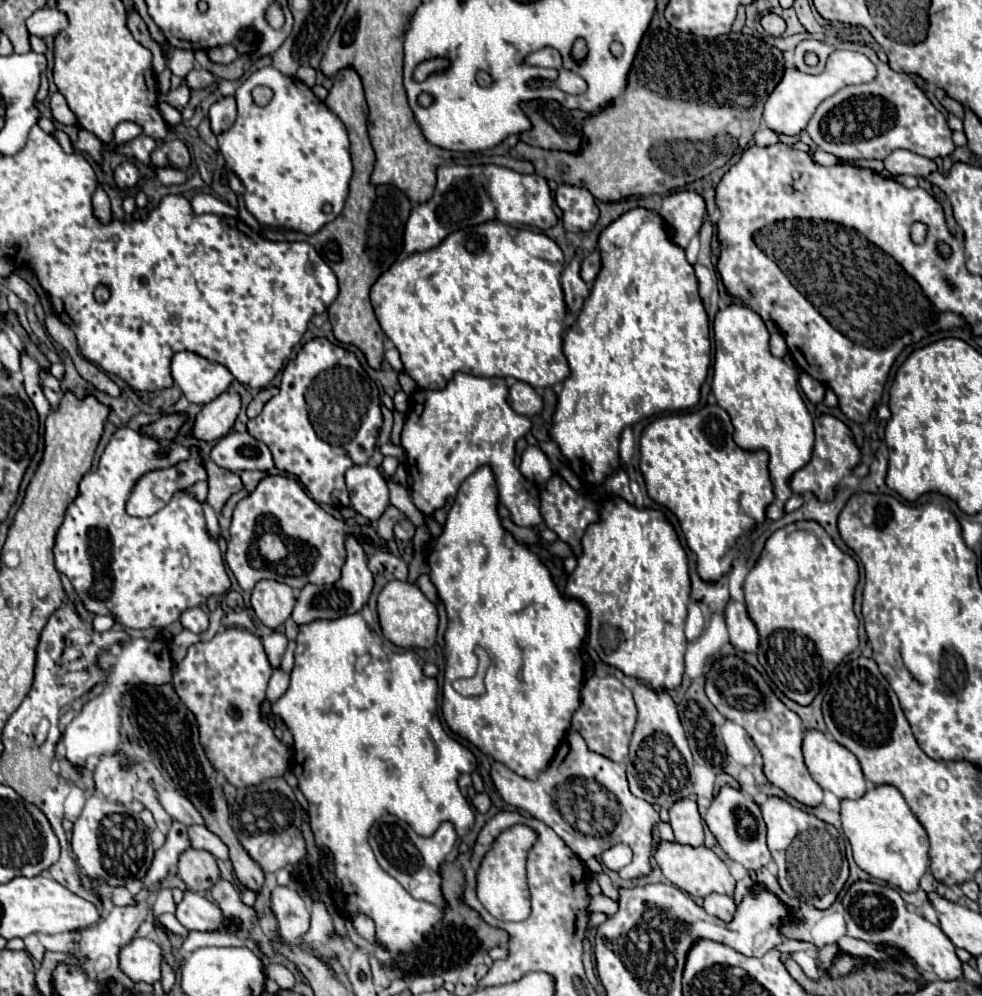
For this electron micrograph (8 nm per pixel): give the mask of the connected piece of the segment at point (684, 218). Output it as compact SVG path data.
M677 192L663 200L659 208L659 216L671 240L677 246L687 248L687 244L703 224L705 202L695 192Z

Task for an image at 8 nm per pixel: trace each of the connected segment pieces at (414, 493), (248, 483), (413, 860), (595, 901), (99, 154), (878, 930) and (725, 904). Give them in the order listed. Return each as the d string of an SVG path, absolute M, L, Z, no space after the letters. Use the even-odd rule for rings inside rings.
M455 374L443 390L419 390L411 394L407 422L401 444L407 450L407 464L413 484L409 488L413 504L431 516L443 508L447 496L455 496L461 482L481 466L491 466L499 502L511 512L517 526L537 526L543 522L539 512L539 490L525 480L515 466L515 442L531 430L531 420L519 416L507 404L503 378L477 378Z
M243 472L241 474L241 480L243 480L245 488L249 492L253 492L257 488L257 484L261 482L261 478L265 478L265 476L267 476L267 472Z
M391 814L381 816L373 824L371 834L369 834L369 844L371 844L373 852L375 852L377 862L381 864L381 868L387 874L391 874L413 898L431 902L437 908L447 906L447 902L443 898L443 892L441 892L439 866L443 864L445 856L455 846L455 840L457 840L457 834L455 834L455 830L453 830L453 826L449 822L443 822L439 826L439 830L431 838L421 838L419 834L413 832L413 828L407 822L395 818Z
M599 894L599 896L593 896L593 898L589 900L587 910L589 910L591 914L601 912L601 914L605 914L607 918L611 918L611 916L617 912L617 902L613 902L611 898L607 898L607 896Z
M79 130L79 140L75 146L89 154L95 160L95 164L103 162L103 144L93 134L87 134L87 130Z
M855 882L843 898L843 916L847 918L847 936L871 942L889 944L903 950L921 970L939 980L963 980L963 962L955 954L953 942L945 932L933 926L917 912L907 912L899 892L885 884Z
M711 894L703 900L703 908L707 914L723 920L723 922L731 922L733 914L735 914L735 902L733 898L723 898L723 894Z

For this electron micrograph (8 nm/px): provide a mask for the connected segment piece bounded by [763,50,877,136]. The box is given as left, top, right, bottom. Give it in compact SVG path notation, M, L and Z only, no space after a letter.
M836 50L827 59L827 68L823 74L811 76L811 74L803 74L797 70L785 70L781 82L777 84L777 88L771 92L771 96L765 102L765 110L763 110L763 122L767 128L771 128L777 134L787 134L787 136L797 136L801 130L805 130L807 122L811 120L813 112L817 110L817 106L829 98L831 94L835 94L839 88L843 86L851 86L851 84L863 84L863 82L871 82L875 78L875 66L873 62L861 54L861 52L851 52L851 50Z

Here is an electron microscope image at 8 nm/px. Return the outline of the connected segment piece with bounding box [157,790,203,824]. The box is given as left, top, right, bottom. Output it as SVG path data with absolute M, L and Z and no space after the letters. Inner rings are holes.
M163 790L157 794L157 798L173 820L181 824L203 824L195 806L191 806L191 802L187 802L187 798L183 798L177 790Z

